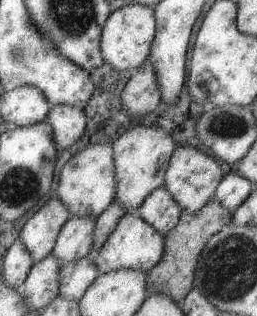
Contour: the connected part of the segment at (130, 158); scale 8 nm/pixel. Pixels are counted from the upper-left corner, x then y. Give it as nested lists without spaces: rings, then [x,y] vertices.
[[[135,125],[129,127],[117,141],[112,144],[112,157],[115,173],[115,196],[117,205],[128,212],[137,210],[149,193],[164,187],[164,176],[169,157],[176,149],[177,143],[159,127]]]

